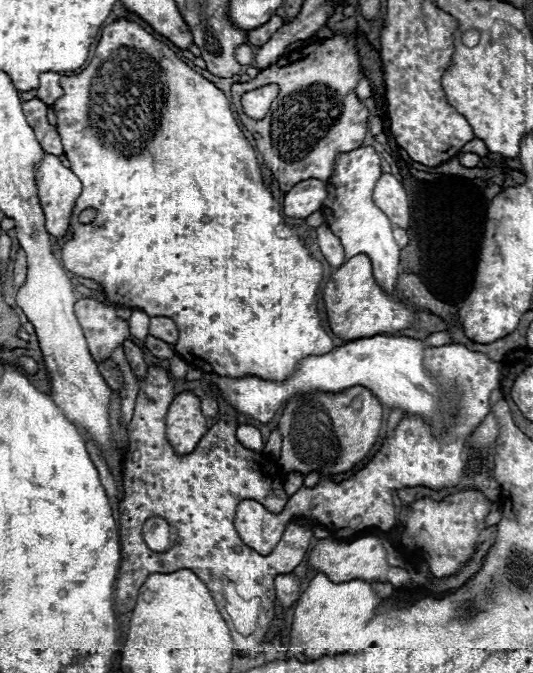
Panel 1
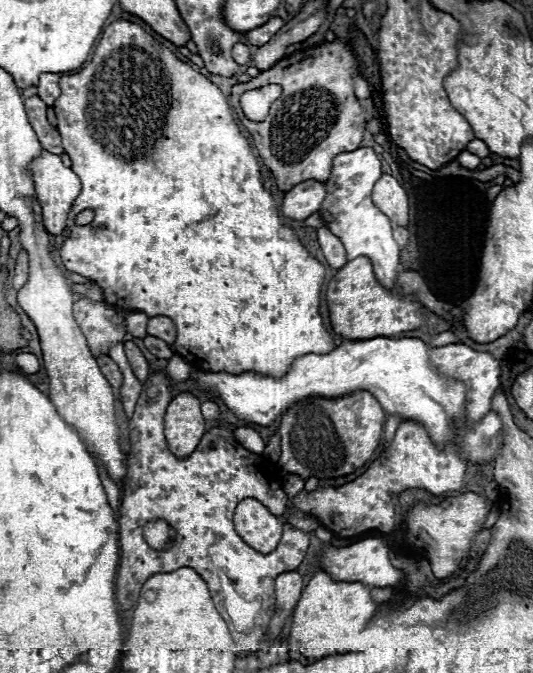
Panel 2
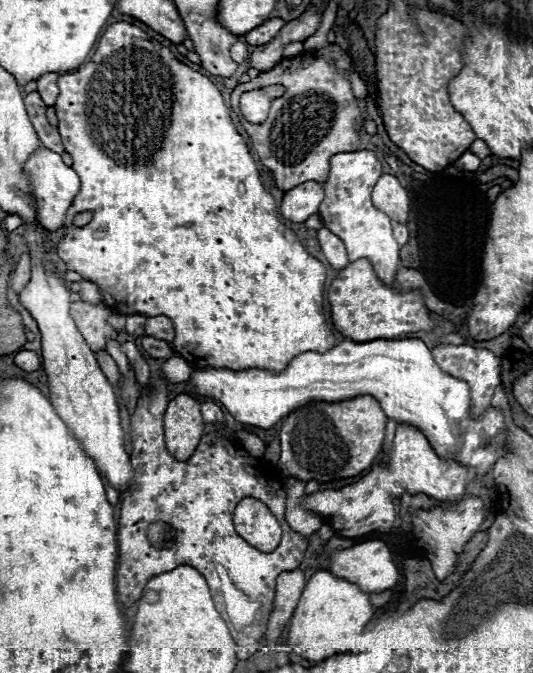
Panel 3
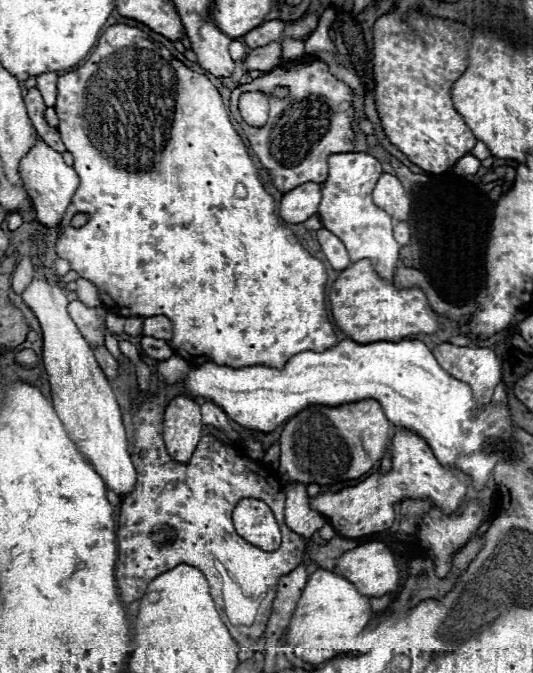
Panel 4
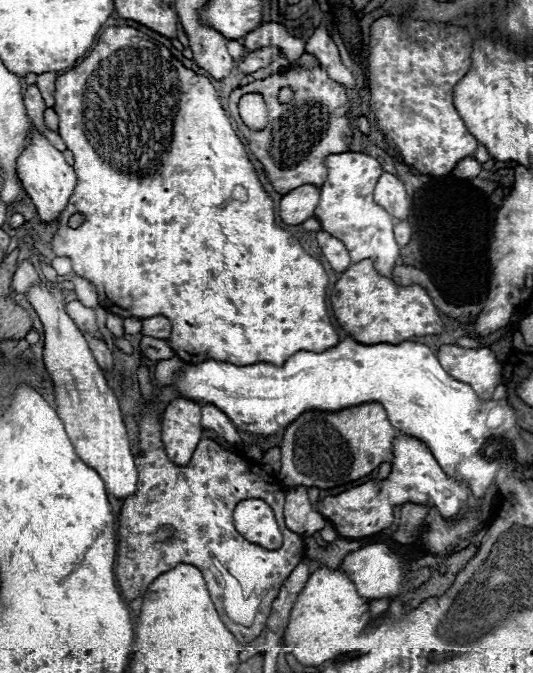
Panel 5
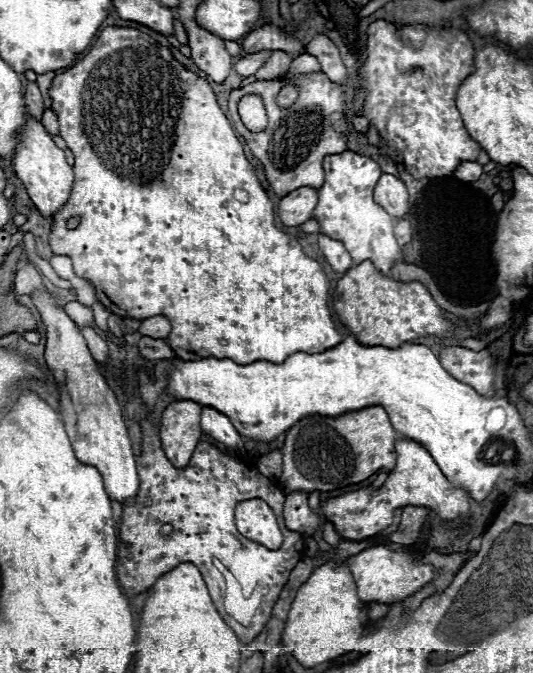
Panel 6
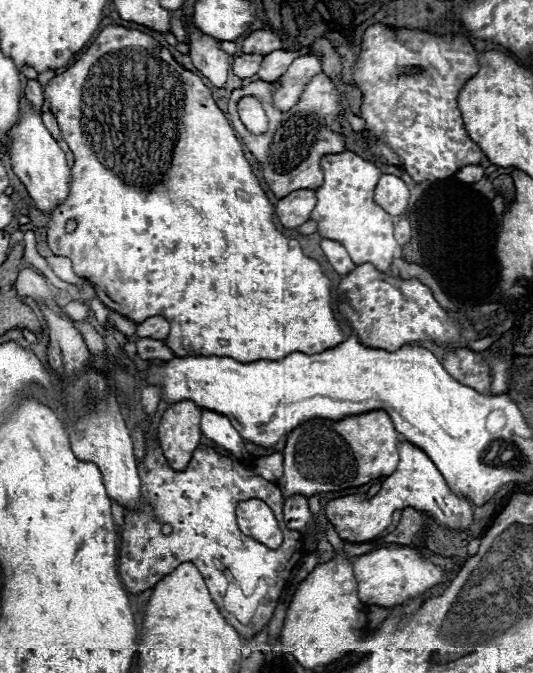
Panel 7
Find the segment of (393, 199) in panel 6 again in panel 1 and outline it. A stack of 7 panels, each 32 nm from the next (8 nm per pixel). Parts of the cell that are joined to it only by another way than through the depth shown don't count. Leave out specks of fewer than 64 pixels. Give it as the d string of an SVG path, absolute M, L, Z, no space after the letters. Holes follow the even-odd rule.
M382 174L374 188L374 204L400 228L408 228L410 224L410 202L404 186L392 176Z

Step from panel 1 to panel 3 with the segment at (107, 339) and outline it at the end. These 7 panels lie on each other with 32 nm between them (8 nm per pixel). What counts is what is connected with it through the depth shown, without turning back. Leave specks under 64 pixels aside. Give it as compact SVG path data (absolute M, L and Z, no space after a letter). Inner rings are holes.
M84 300L72 304L72 316L76 320L76 326L80 326L80 332L94 352L106 350L108 340L118 340L120 334L124 334L122 330L118 332L108 324L108 318L112 314L114 312L104 304L90 304Z

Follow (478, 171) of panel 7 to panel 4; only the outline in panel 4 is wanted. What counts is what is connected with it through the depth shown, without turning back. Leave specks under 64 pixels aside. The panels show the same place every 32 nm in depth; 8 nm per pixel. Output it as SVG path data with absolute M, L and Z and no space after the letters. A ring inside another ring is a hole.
M466 154L462 156L456 164L454 164L454 172L460 174L460 176L466 176L466 174L476 174L480 168L480 160L472 154Z

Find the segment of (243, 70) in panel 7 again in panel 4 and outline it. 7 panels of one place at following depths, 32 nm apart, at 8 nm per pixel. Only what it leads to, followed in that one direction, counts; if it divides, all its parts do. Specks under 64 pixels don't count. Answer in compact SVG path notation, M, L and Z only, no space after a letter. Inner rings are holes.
M270 42L266 46L254 48L246 60L244 60L244 68L246 70L272 70L276 66L276 62L280 60L282 52L280 52L280 42Z

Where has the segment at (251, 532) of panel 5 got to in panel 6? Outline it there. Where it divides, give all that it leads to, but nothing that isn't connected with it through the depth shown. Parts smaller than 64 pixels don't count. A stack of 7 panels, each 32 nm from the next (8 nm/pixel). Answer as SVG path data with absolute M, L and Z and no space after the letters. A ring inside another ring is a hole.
M258 498L244 500L236 506L236 528L242 536L258 542L270 550L280 548L282 534L276 524L272 508Z

